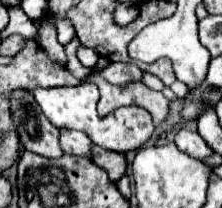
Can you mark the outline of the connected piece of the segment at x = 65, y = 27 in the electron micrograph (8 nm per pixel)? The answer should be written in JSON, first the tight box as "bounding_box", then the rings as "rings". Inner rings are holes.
{"bounding_box":[55,16,75,44],"rings":[[[55,16],[55,26],[57,26],[57,38],[59,38],[61,44],[65,44],[65,42],[69,42],[73,38],[75,30],[73,30],[73,24],[69,22],[69,18],[61,20],[61,18]]]}

